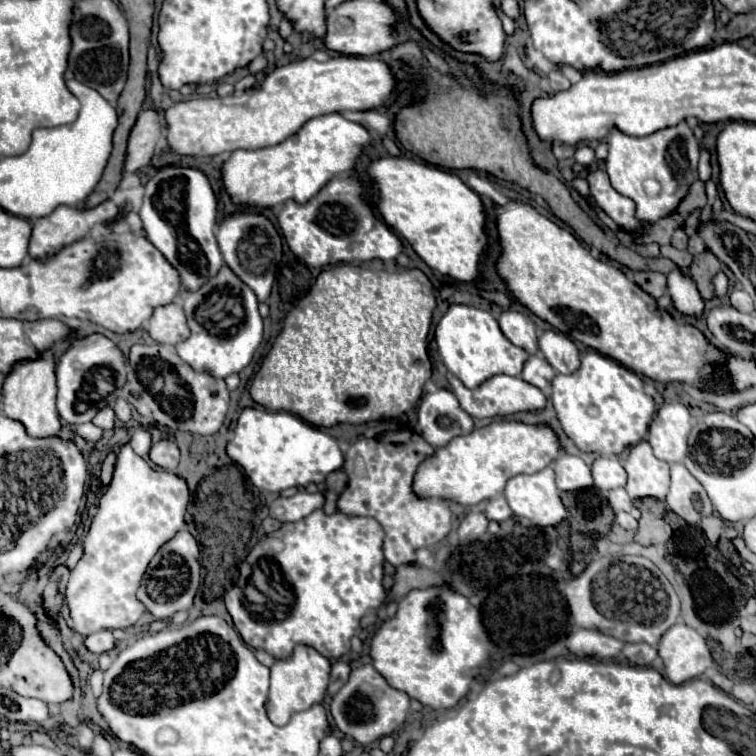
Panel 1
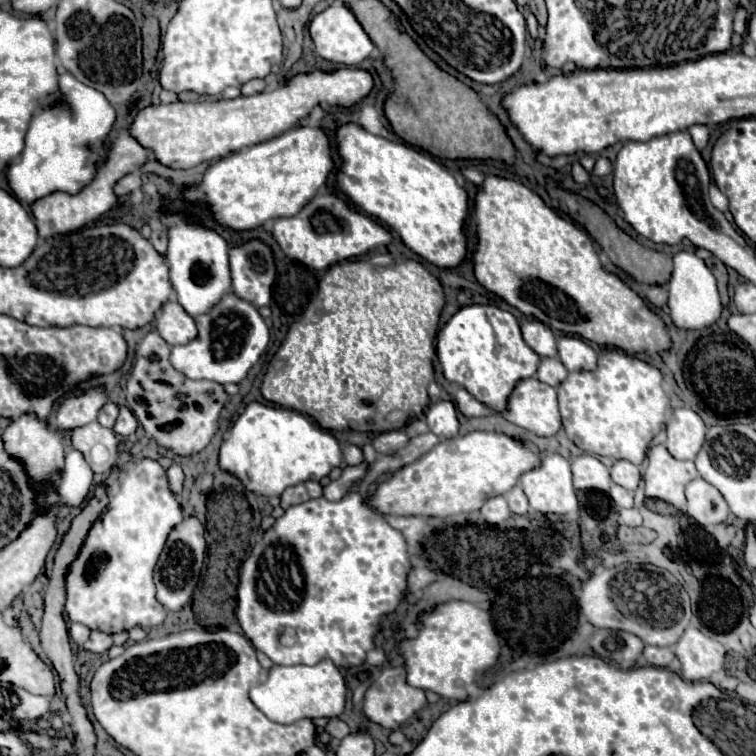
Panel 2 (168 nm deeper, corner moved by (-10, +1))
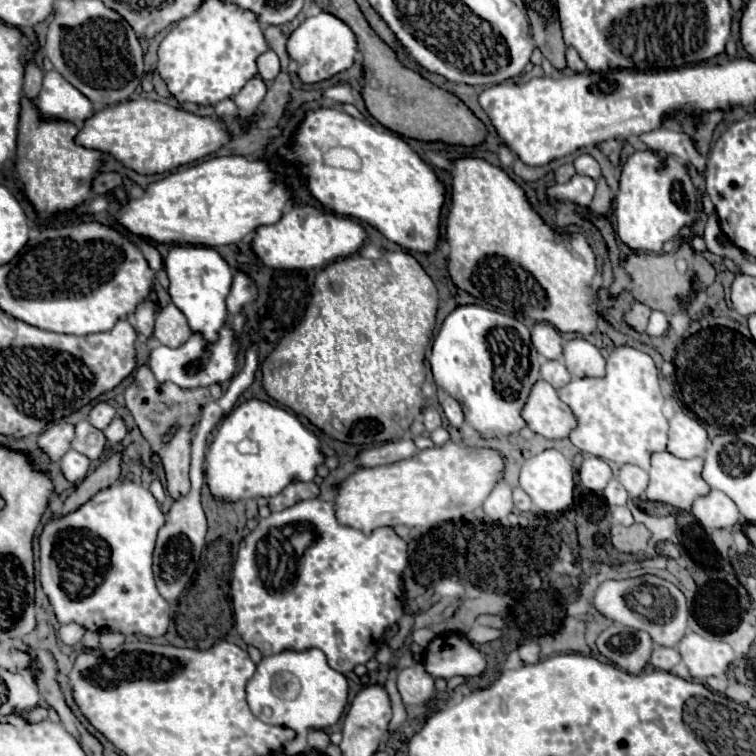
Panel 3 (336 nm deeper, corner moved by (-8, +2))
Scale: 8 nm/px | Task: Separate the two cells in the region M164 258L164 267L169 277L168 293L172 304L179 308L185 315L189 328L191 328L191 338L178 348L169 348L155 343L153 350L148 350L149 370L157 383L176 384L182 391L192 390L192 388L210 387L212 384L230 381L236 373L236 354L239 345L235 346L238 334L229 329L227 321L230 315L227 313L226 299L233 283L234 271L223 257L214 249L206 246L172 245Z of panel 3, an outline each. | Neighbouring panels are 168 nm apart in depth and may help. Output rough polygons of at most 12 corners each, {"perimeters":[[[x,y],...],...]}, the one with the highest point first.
{"perimeters":[[[206,246],[164,258],[172,304],[208,344],[227,325],[234,271]],[[228,325],[208,344],[192,334],[148,350],[157,383],[182,391],[230,381],[238,334]]]}

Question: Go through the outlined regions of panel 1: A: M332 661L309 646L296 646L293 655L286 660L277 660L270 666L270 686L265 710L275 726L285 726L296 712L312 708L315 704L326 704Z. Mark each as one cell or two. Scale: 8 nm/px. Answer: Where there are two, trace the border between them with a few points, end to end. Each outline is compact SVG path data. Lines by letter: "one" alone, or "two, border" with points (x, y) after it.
A: one

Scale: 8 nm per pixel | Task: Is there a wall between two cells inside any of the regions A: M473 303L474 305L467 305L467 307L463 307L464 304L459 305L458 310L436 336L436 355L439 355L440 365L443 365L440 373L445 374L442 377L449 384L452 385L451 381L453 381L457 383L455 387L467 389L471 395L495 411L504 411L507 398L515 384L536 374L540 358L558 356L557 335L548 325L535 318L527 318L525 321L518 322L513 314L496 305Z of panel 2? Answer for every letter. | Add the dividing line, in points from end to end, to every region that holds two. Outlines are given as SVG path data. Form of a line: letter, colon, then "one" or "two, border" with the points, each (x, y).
A: two, border (520, 322), (519, 328), (522, 339), (540, 357)

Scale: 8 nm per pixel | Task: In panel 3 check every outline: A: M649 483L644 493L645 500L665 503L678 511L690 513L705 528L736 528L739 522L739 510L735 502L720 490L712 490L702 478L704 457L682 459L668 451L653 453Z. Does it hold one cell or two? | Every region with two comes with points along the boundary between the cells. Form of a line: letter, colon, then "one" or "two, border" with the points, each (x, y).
A: two, border (711, 489), (692, 504), (690, 512)

